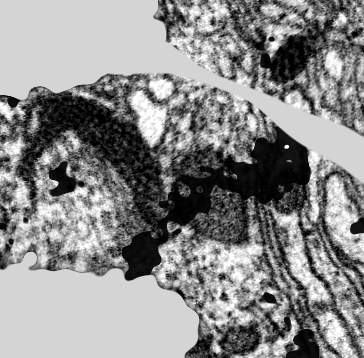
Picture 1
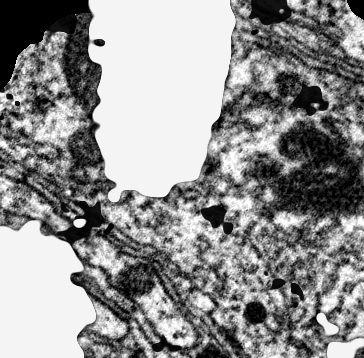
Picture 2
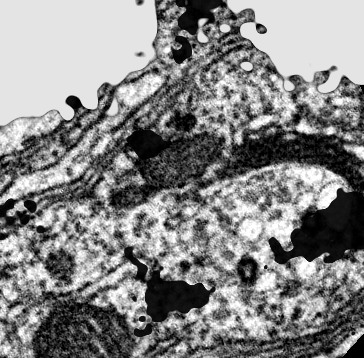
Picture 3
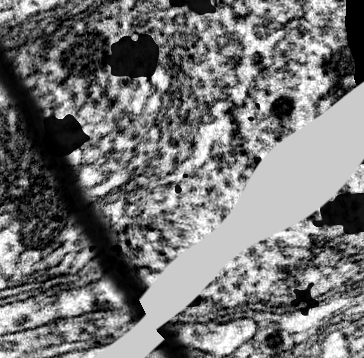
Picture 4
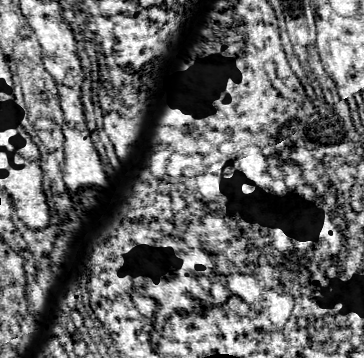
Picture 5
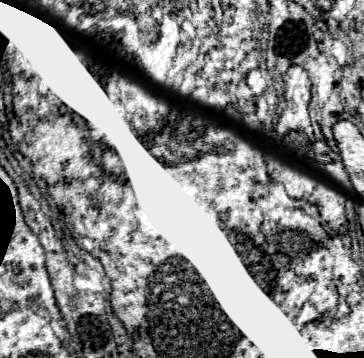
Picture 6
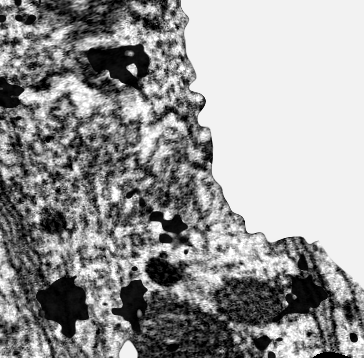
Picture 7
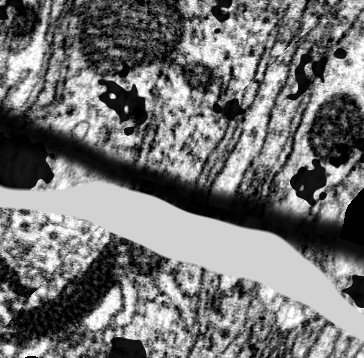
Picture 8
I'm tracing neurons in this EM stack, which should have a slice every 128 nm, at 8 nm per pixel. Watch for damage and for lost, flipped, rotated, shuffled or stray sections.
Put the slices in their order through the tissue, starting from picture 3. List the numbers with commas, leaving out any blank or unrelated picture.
3, 8, 1, 6, 2, 5, 4, 7

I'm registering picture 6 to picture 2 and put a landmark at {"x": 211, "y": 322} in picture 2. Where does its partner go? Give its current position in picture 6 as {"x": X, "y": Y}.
{"x": 266, "y": 69}

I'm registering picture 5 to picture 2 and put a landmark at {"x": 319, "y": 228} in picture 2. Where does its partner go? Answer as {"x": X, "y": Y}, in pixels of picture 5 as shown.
{"x": 249, "y": 253}

